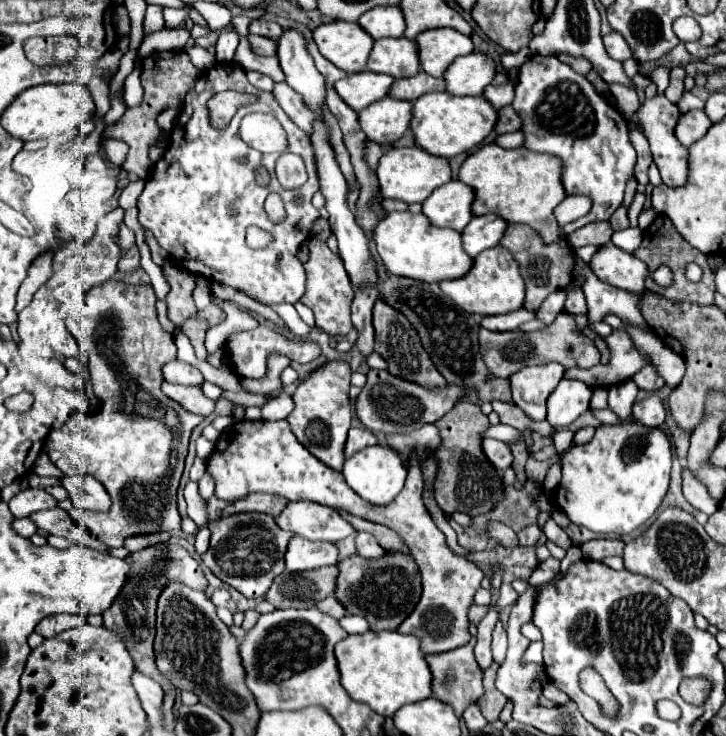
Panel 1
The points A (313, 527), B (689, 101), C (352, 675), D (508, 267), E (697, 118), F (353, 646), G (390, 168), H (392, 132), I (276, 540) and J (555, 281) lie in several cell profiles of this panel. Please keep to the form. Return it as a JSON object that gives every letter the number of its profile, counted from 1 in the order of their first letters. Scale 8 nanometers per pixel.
{"A":1,"B":2,"C":3,"D":4,"E":5,"F":3,"G":6,"H":7,"I":8,"J":9}

